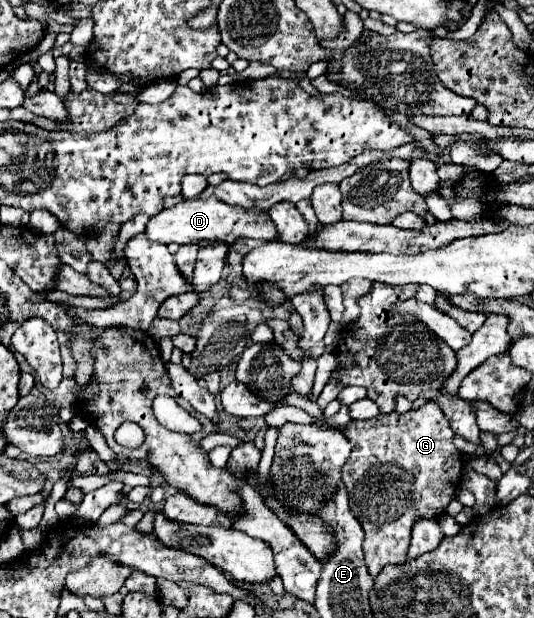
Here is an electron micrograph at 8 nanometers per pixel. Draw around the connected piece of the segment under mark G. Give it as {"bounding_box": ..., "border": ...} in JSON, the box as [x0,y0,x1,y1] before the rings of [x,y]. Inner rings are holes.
{"bounding_box":[343,401,463,579],"border":[[[435,401],[409,413],[379,413],[373,419],[351,421],[343,431],[351,443],[351,455],[343,465],[351,511],[365,531],[365,563],[375,579],[387,565],[399,565],[407,557],[411,527],[419,519],[439,519],[455,497],[463,473],[463,459],[453,445],[455,433]]]}

